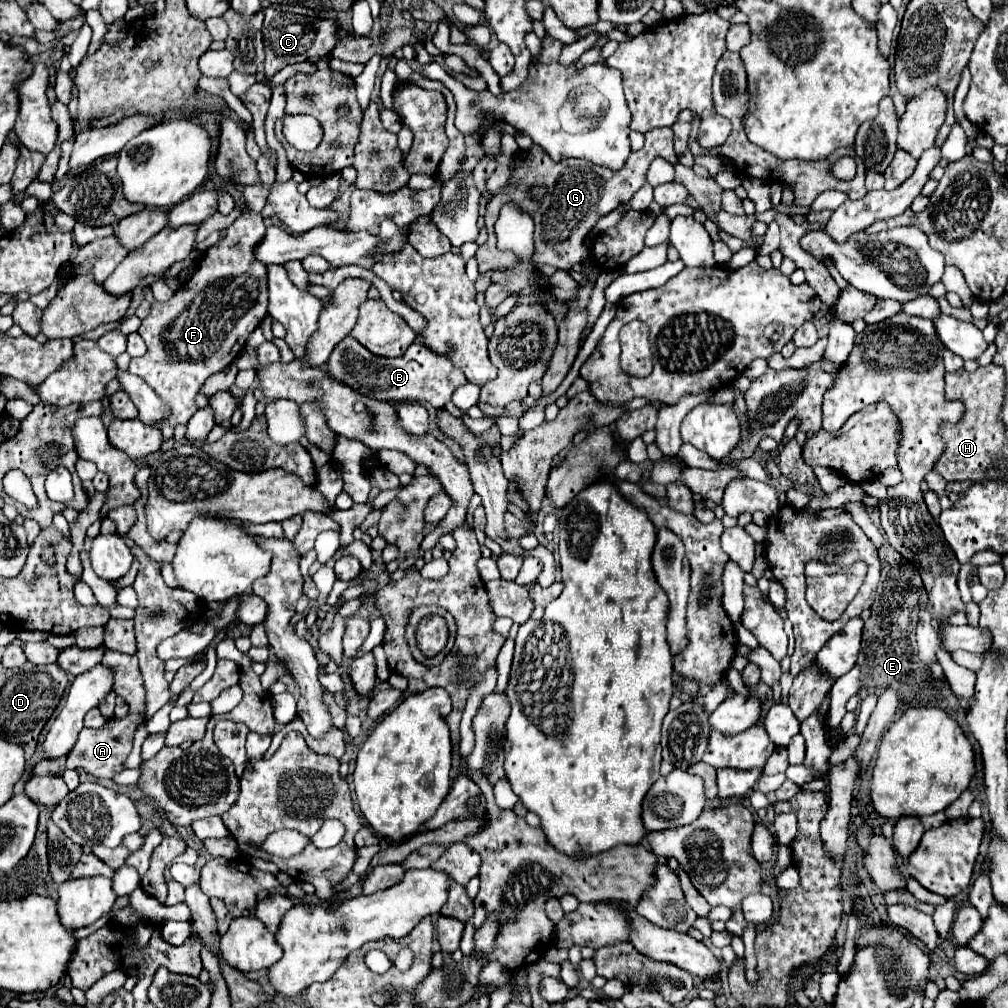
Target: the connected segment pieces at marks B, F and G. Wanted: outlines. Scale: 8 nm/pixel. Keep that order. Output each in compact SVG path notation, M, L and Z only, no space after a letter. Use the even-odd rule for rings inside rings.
M347 335L331 353L327 361L327 371L335 375L339 383L349 385L357 393L377 399L377 401L393 401L393 403L429 403L435 409L441 409L449 399L455 387L467 383L465 375L459 373L457 367L453 367L451 359L443 359L443 355L435 355L429 347L423 347L423 343L413 343L403 357L377 357L367 347L363 347L355 337Z
M275 151L261 153L257 159L257 171L263 185L243 189L243 211L225 229L225 237L207 249L197 261L199 267L195 267L195 273L183 287L165 303L153 301L149 315L141 321L137 333L147 343L147 353L131 359L129 369L151 385L159 399L171 407L171 415L167 415L159 427L187 425L197 411L195 397L207 377L231 365L245 347L249 333L259 327L267 313L267 269L253 259L253 247L265 233L261 211L265 207L269 185L275 181L275 167L271 165L273 155Z
M655 127L645 133L645 147L641 151L631 151L627 163L619 171L607 171L607 167L599 167L585 159L561 159L551 161L547 153L539 145L533 145L529 151L519 153L515 159L515 173L511 183L517 185L511 193L503 193L491 199L485 213L485 227L489 233L489 241L477 249L477 265L479 273L487 273L499 267L513 267L515 255L503 253L495 247L493 225L497 221L499 209L507 201L515 201L523 211L527 211L535 219L535 263L555 265L557 269L571 271L573 265L583 263L589 249L583 247L583 239L593 229L599 217L611 213L617 205L629 201L645 183L645 173L655 157L665 157L669 163L677 163L677 155L673 151L673 131L671 127ZM533 185L547 187L543 201L535 201L529 197L529 189Z

